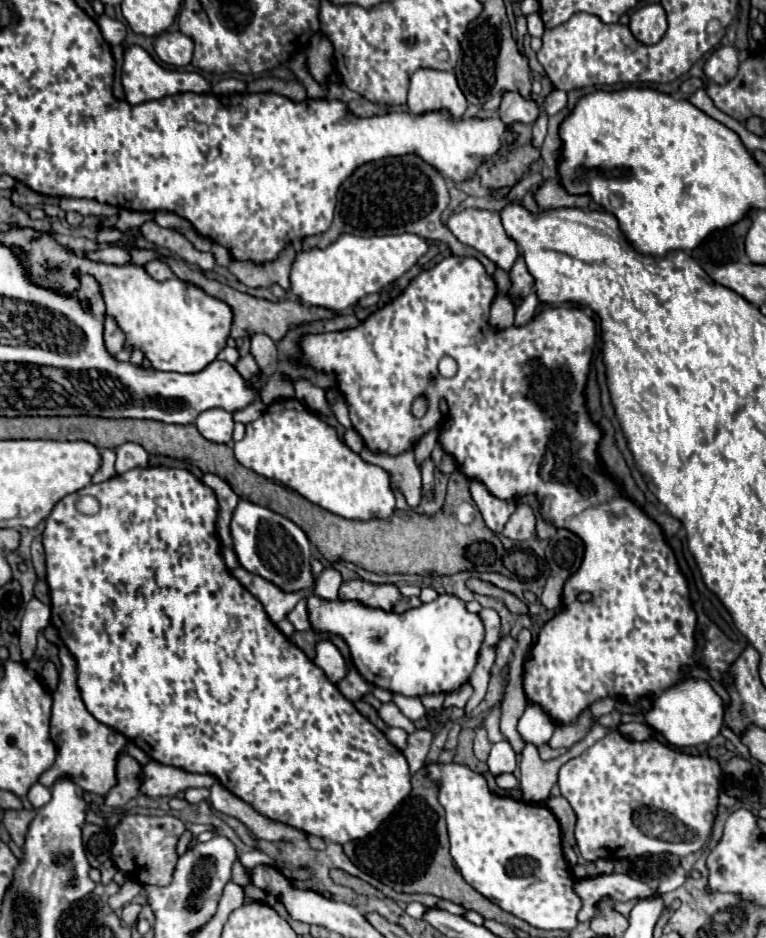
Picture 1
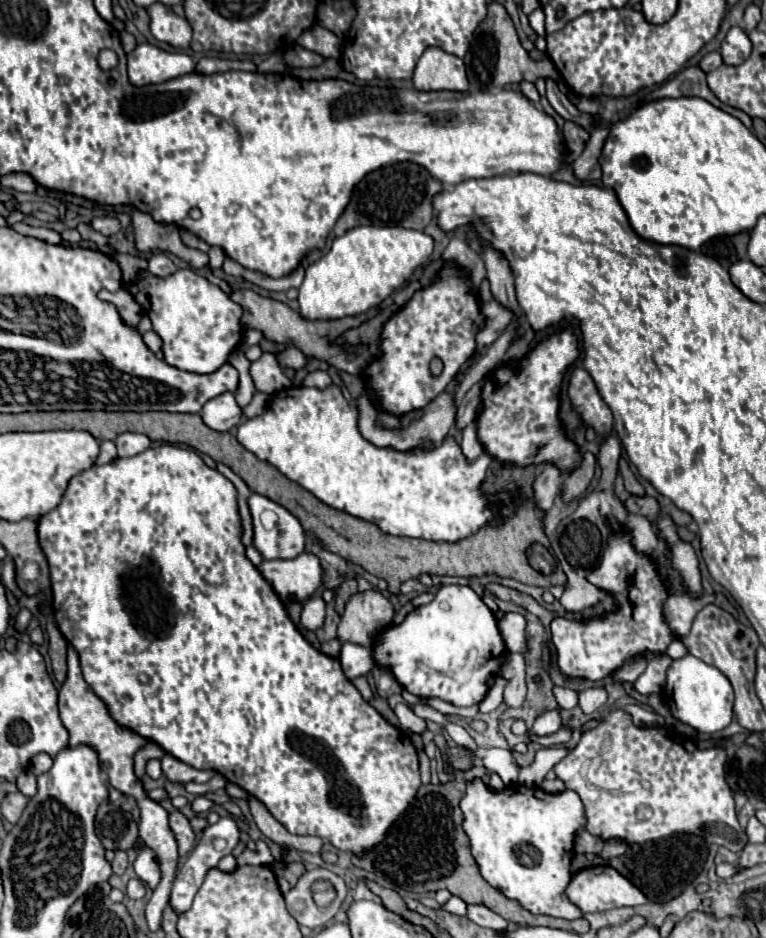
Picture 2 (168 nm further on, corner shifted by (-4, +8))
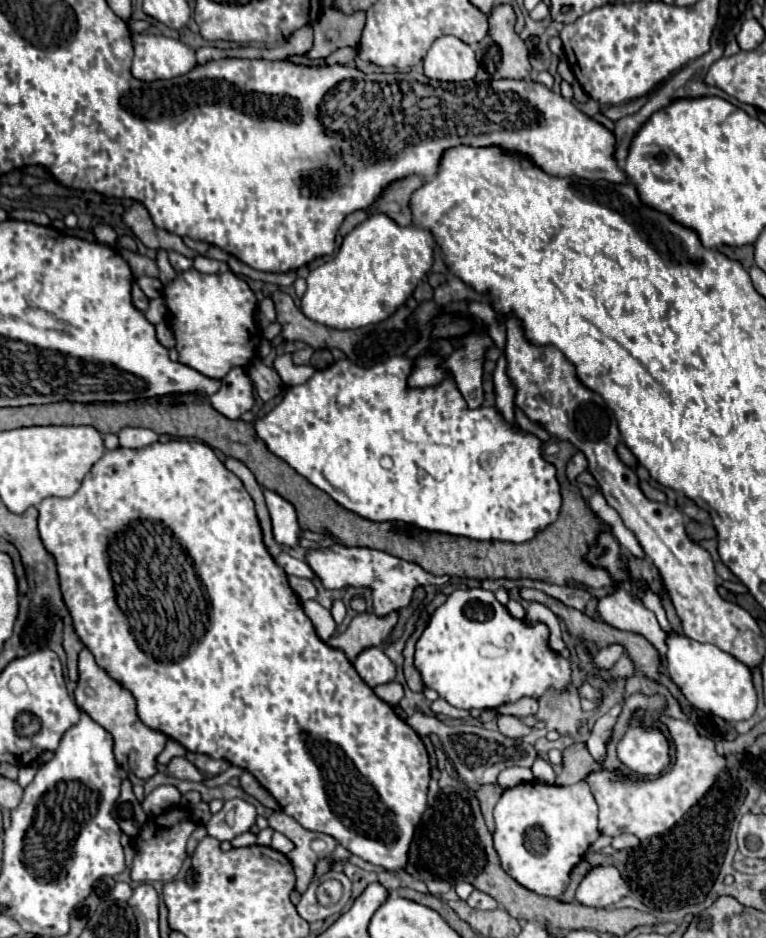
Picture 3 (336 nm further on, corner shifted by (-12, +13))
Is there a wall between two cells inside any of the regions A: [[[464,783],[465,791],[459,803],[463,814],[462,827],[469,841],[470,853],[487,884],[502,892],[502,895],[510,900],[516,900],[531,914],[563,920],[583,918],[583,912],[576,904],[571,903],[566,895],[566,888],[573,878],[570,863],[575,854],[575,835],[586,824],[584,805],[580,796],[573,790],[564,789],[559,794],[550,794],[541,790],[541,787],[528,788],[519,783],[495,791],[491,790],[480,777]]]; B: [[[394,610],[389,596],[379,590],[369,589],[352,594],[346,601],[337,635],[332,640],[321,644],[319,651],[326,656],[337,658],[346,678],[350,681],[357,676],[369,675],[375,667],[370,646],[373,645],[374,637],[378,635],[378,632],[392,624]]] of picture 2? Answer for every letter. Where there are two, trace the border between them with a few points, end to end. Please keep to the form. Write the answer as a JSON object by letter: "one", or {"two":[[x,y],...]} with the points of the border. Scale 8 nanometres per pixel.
{"A":"one","B":{"two":[[369,646],[354,642],[343,642],[339,647],[338,658]]}}

